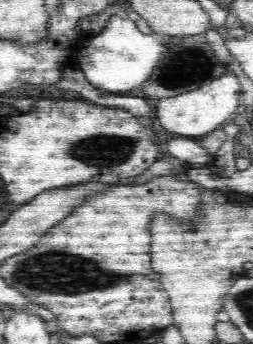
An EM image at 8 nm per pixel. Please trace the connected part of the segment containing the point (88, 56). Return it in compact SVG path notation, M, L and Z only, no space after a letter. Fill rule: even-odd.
M111 16L109 21L103 31L88 39L85 47L80 51L78 65L83 70L85 81L111 93L141 87L163 59L166 49L165 45L161 45L161 41L164 40L155 33L143 34L139 31L134 16L127 19Z

